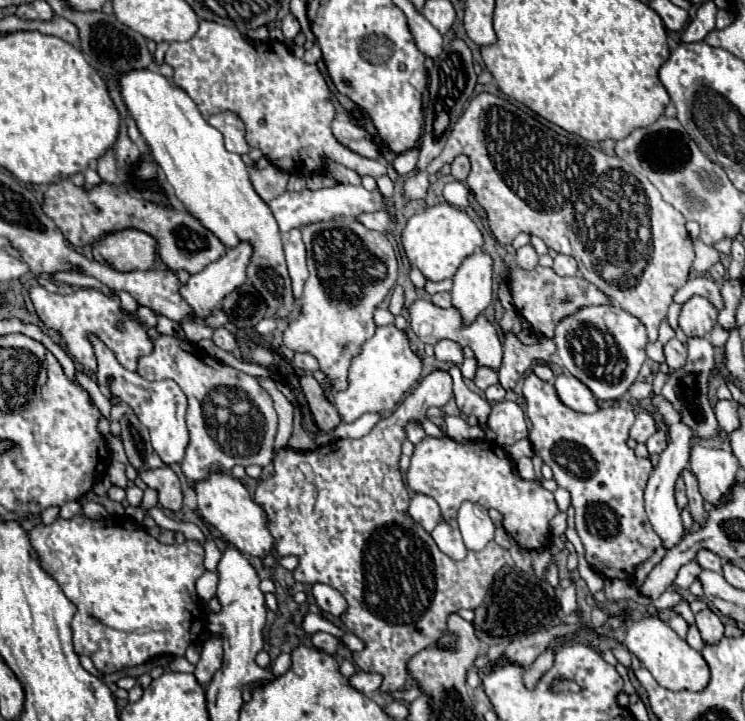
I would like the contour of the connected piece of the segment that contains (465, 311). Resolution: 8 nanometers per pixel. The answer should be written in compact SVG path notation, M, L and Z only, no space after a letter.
M484 250L470 254L454 274L454 288L452 288L452 306L462 312L466 324L474 320L478 314L486 310L492 300L492 256Z

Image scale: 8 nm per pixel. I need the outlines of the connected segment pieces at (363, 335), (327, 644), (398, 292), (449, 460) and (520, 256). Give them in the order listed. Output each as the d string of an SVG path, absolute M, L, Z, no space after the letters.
M336 218L314 222L302 228L308 250L308 280L302 294L302 316L284 330L286 348L310 354L318 360L332 392L348 386L352 360L362 352L362 344L376 332L374 310L388 296L398 276L398 262L386 234L364 228L356 218Z
M316 632L316 634L312 634L310 642L312 642L314 648L318 648L318 650L322 650L322 652L328 652L328 654L336 654L338 644L340 644L332 634L326 634L326 632Z
M394 288L394 290L392 290L392 296L390 296L388 310L396 316L396 314L402 312L402 306L404 306L404 290L402 290L402 288Z
M426 436L422 442L414 446L406 482L410 490L428 494L438 502L444 522L454 520L458 516L458 508L462 506L462 502L470 500L484 508L496 508L504 516L506 532L524 550L548 548L550 520L558 514L554 494L532 480L524 480L516 472L512 458L506 454L502 446L498 446L496 454L492 446L482 442L460 444L454 442L450 436L442 438Z
M532 244L522 246L520 250L516 250L516 264L518 264L520 268L524 268L524 270L536 268L536 264L538 264L538 254L534 252Z

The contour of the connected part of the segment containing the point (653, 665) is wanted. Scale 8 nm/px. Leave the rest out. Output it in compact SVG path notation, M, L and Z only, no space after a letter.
M642 618L634 624L628 626L626 630L626 648L636 654L646 670L658 680L660 686L668 690L692 690L692 692L702 692L708 682L710 682L710 668L702 654L694 648L688 646L686 640L678 638L678 634L660 618Z

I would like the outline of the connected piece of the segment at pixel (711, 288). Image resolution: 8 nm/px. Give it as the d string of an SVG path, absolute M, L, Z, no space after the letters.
M704 276L690 278L690 280L674 294L674 300L680 302L680 304L684 304L684 302L686 302L690 296L694 296L694 294L708 298L708 300L716 306L716 310L722 310L722 308L724 308L724 300L722 300L720 288L718 288L718 284L716 284L712 278L704 278Z

